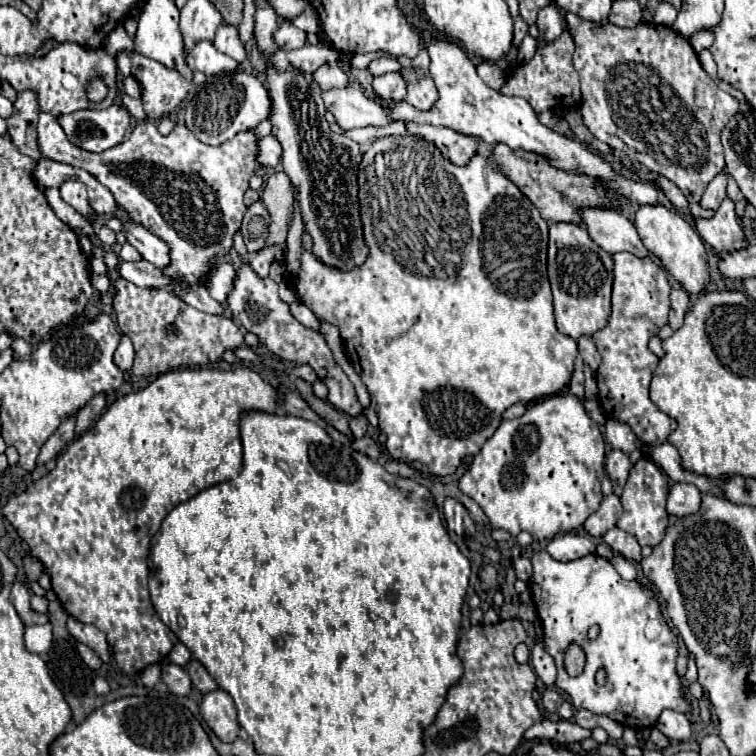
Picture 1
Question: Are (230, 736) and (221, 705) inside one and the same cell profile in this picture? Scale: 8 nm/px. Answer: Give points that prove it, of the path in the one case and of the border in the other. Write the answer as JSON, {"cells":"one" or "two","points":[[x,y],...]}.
{"cells":"one","points":[[234,732],[225,721]]}

